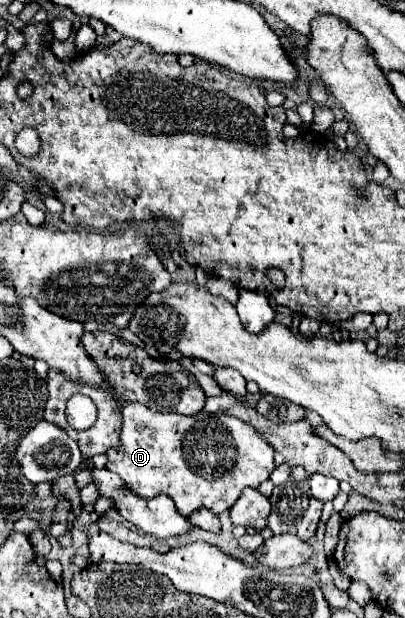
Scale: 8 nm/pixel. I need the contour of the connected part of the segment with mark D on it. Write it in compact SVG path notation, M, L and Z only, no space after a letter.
M120 403L120 447L108 449L106 469L120 475L130 491L142 499L168 495L176 509L188 517L196 507L208 507L216 515L230 509L246 487L268 481L274 465L274 449L258 431L226 413L178 415L156 413L142 403Z

